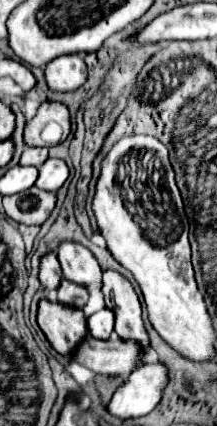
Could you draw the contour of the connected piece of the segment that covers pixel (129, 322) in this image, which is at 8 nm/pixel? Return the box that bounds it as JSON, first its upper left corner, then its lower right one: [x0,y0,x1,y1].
[103,269,149,361]

